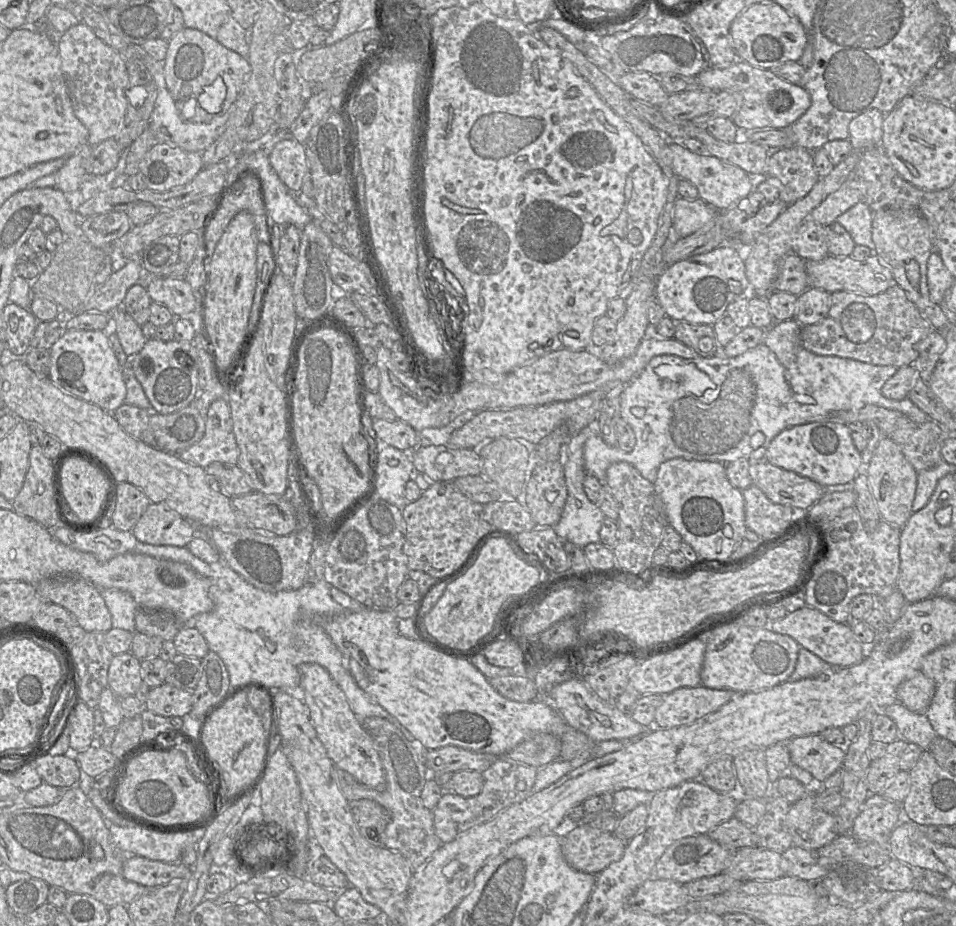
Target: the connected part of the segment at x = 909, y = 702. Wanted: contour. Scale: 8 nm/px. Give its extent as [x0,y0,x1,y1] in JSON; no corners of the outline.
[897,671,936,713]

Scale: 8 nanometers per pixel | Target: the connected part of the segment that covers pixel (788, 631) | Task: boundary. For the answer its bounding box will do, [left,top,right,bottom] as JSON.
[770,605,868,667]

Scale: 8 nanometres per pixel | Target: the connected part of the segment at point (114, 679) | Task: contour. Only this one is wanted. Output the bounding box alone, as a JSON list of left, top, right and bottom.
[107,651,142,697]

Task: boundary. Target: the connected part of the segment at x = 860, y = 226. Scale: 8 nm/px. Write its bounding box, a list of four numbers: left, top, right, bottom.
[837,202,875,252]

